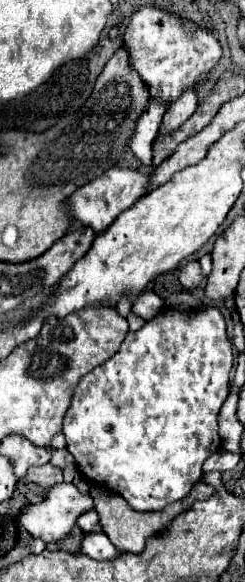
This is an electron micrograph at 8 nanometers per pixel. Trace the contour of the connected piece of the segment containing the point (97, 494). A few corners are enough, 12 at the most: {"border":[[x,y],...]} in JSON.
{"border":[[213,486],[193,492],[161,512],[133,512],[121,496],[93,488],[99,524],[121,552],[141,552],[165,528]]}

